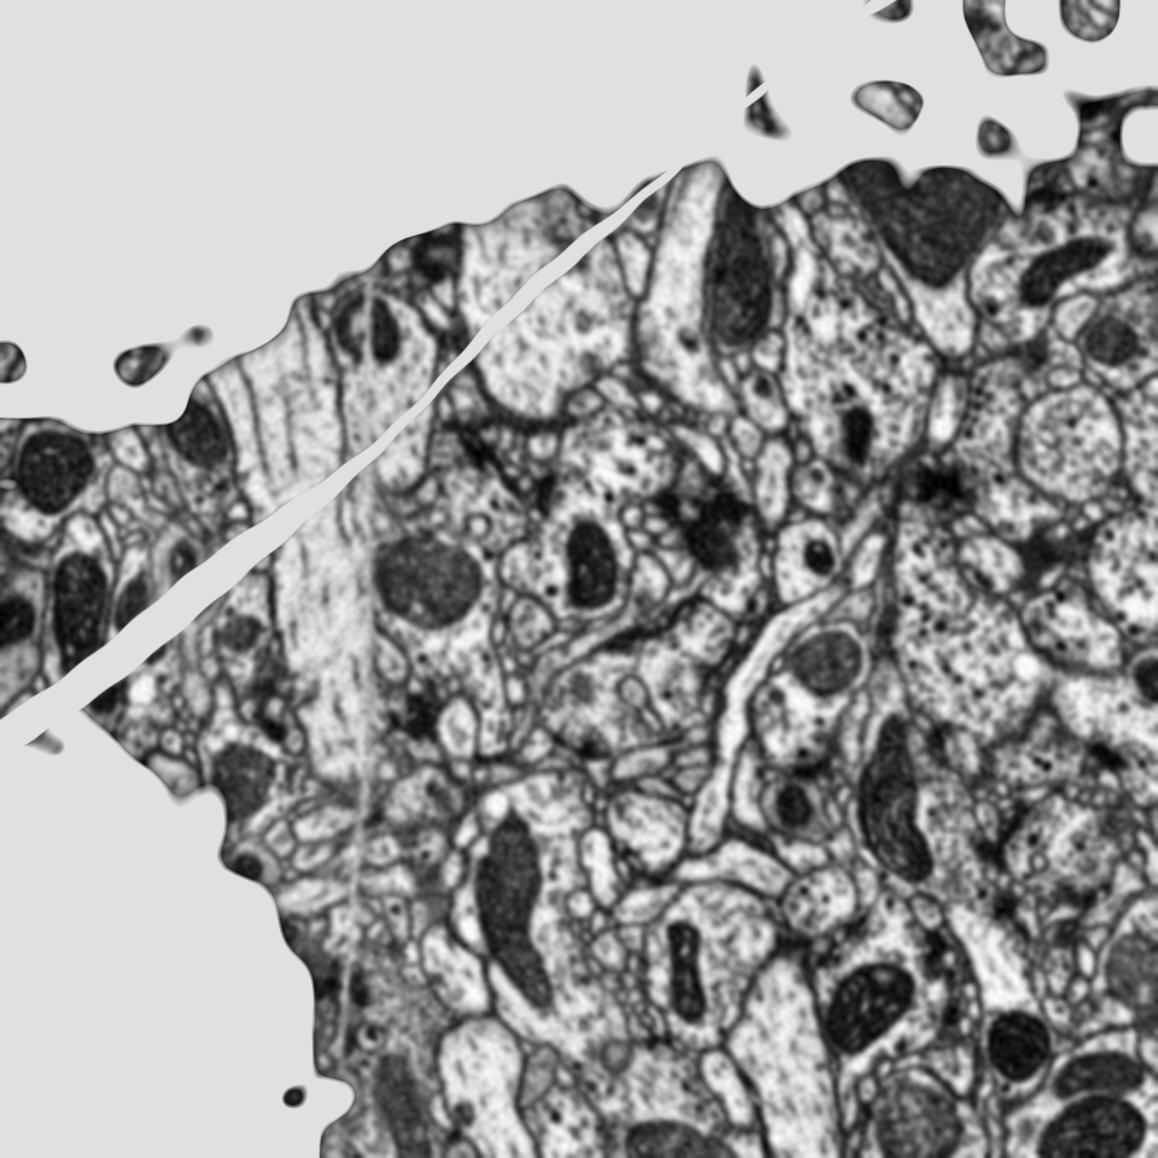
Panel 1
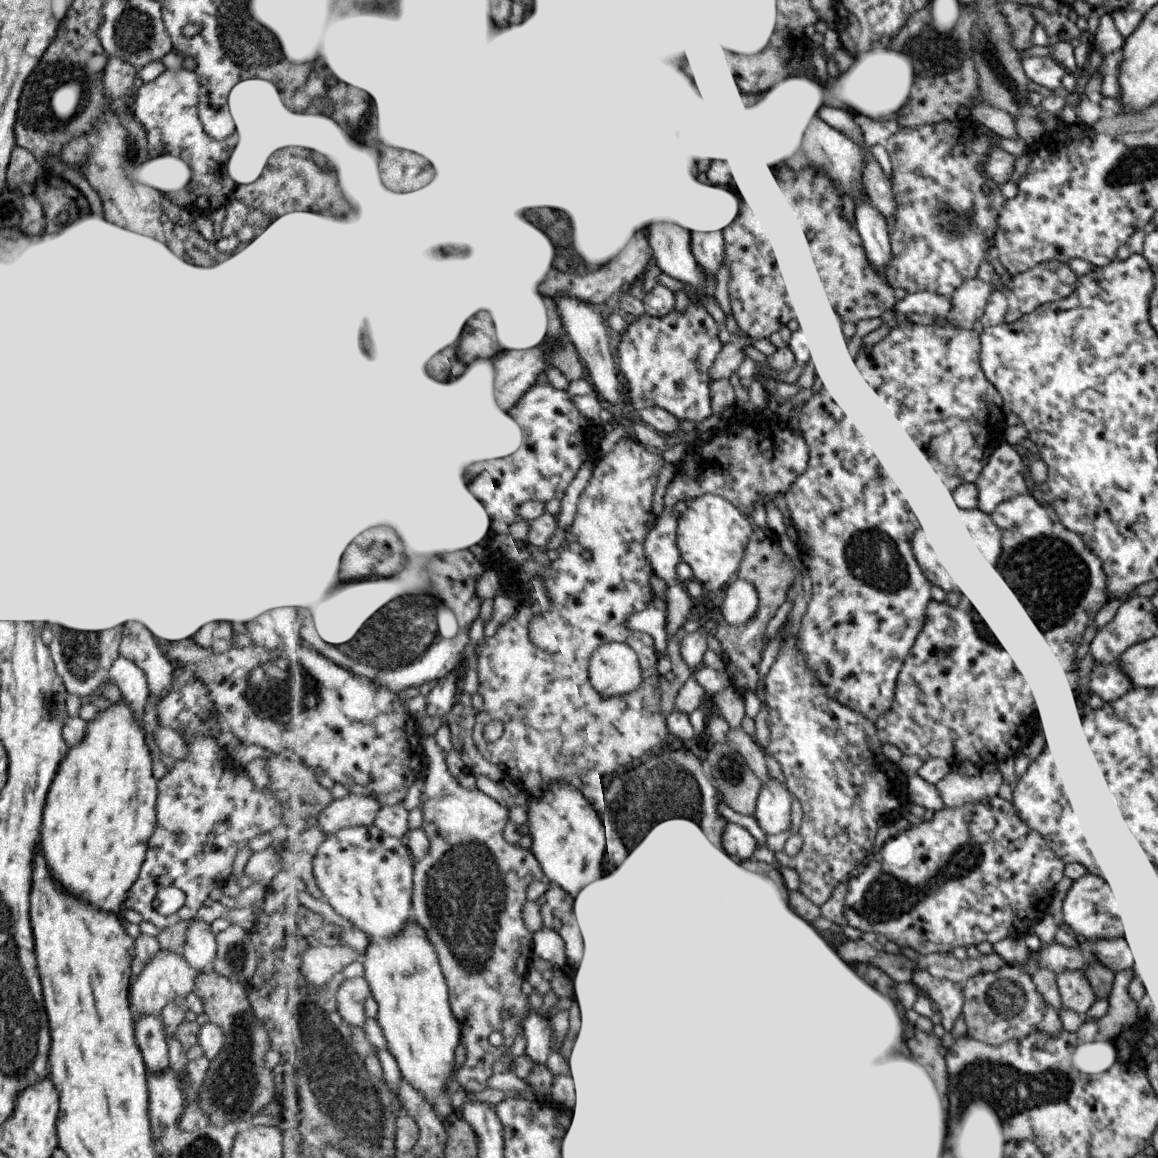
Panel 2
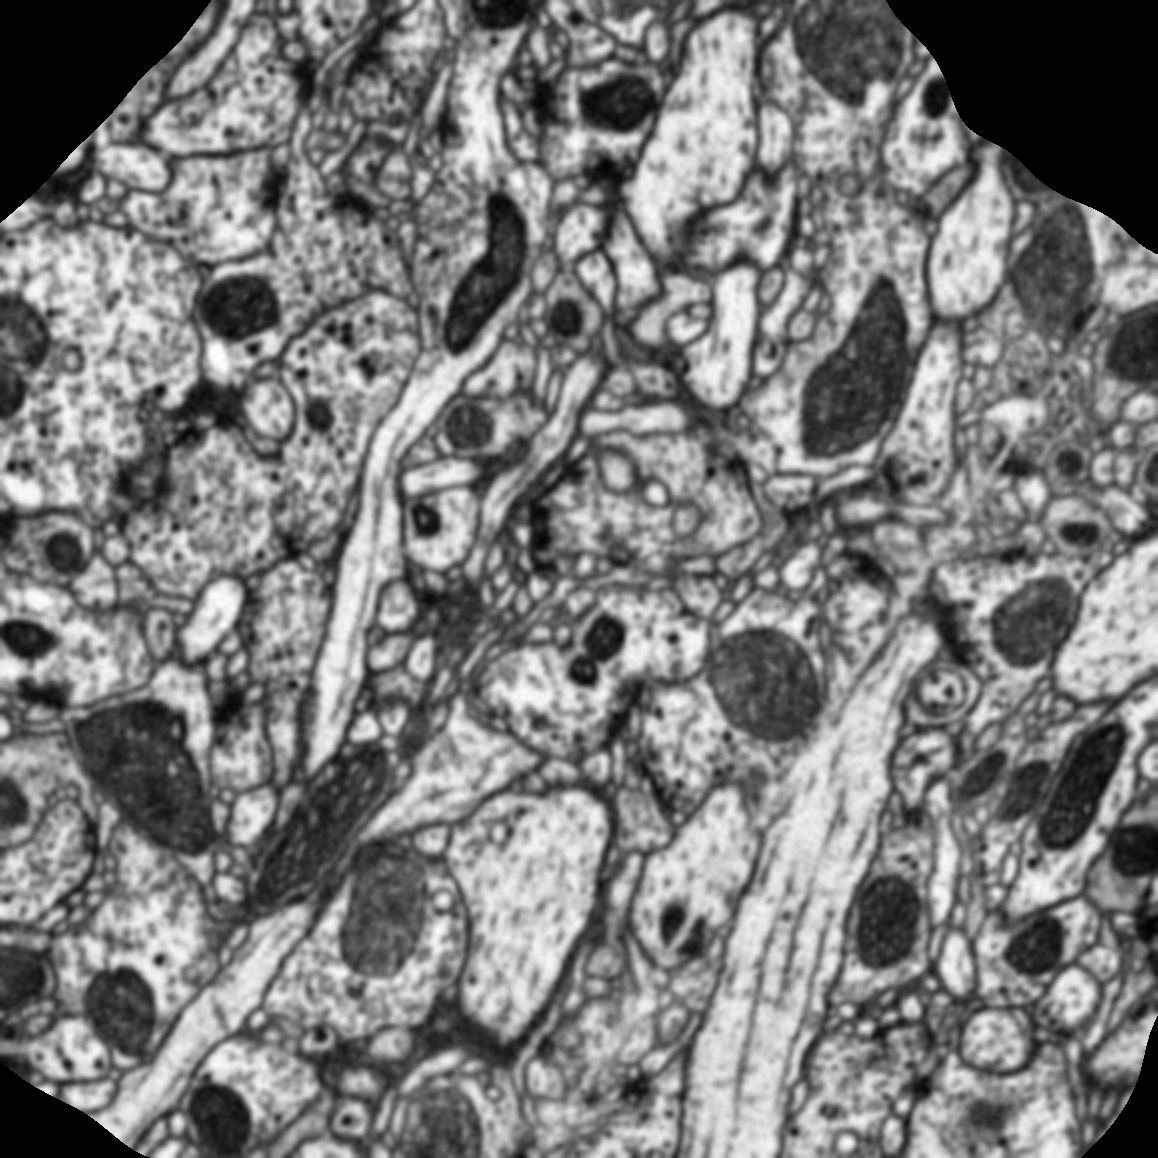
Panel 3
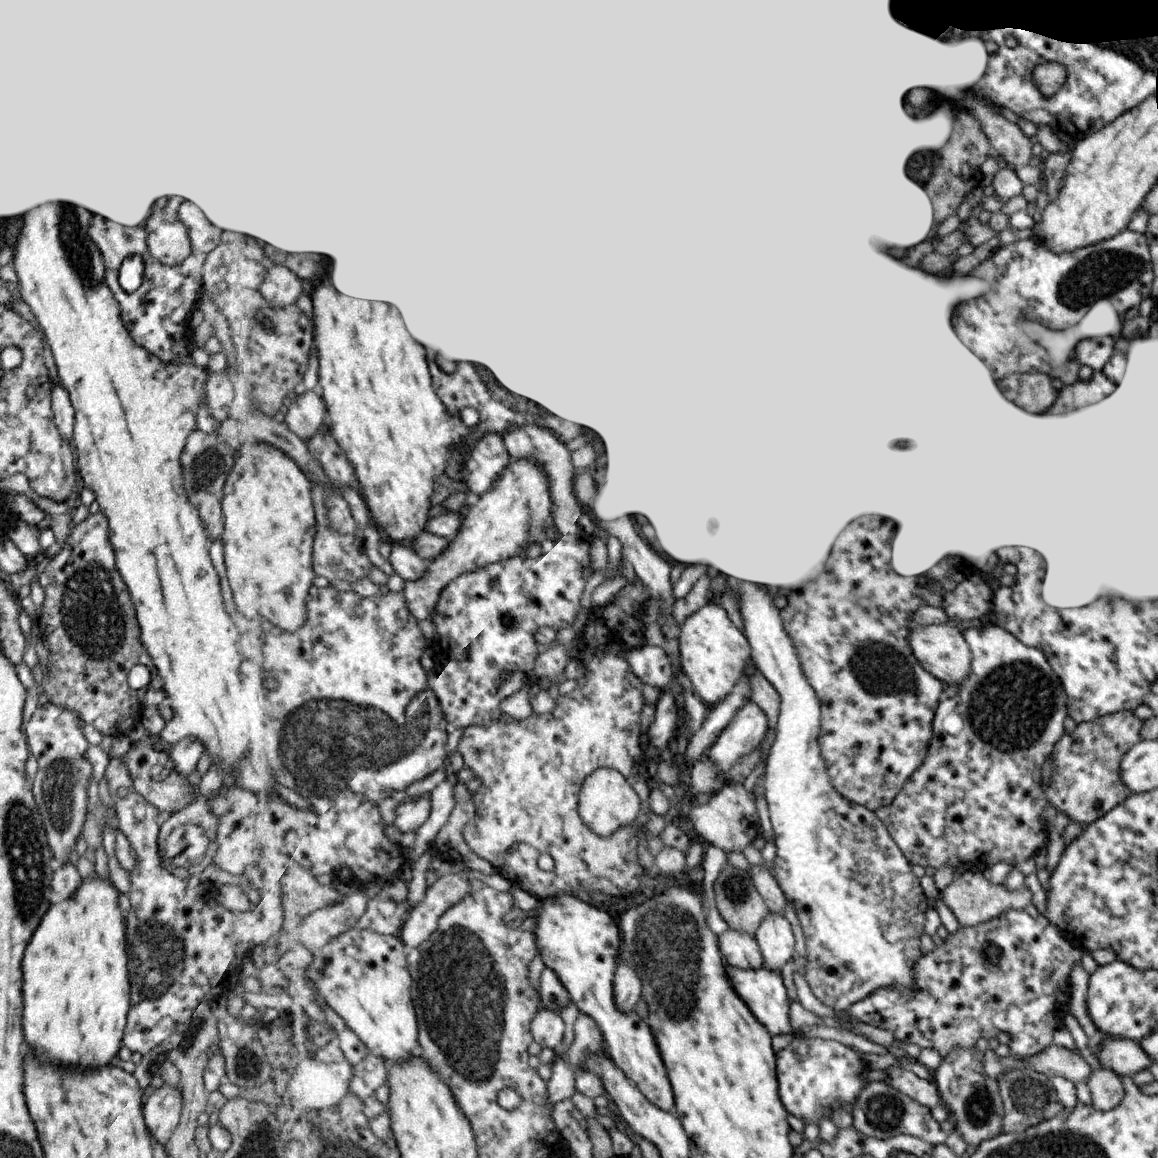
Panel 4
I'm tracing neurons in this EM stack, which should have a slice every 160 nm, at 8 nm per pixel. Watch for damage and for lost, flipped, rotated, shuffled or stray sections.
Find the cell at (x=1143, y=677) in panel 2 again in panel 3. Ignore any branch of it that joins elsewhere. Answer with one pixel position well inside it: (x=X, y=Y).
(x=138, y=166)

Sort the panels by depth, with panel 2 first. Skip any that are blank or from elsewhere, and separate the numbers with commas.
2, 4, 3, 1

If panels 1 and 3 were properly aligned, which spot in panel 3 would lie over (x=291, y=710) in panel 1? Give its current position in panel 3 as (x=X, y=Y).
(x=958, y=655)

